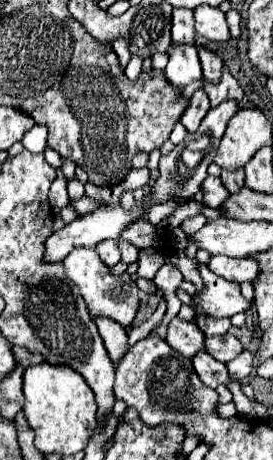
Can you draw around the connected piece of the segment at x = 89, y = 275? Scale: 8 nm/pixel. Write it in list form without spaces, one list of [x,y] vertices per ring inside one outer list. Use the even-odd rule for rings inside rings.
[[[93,249],[71,251],[65,257],[63,265],[65,265],[67,277],[79,287],[83,299],[87,301],[91,317],[105,315],[113,321],[119,321],[119,325],[131,325],[131,321],[135,319],[135,313],[139,309],[139,289],[137,289],[137,285],[129,273],[123,273],[117,279],[111,277],[109,269],[103,265],[103,261],[99,259],[99,255]]]

